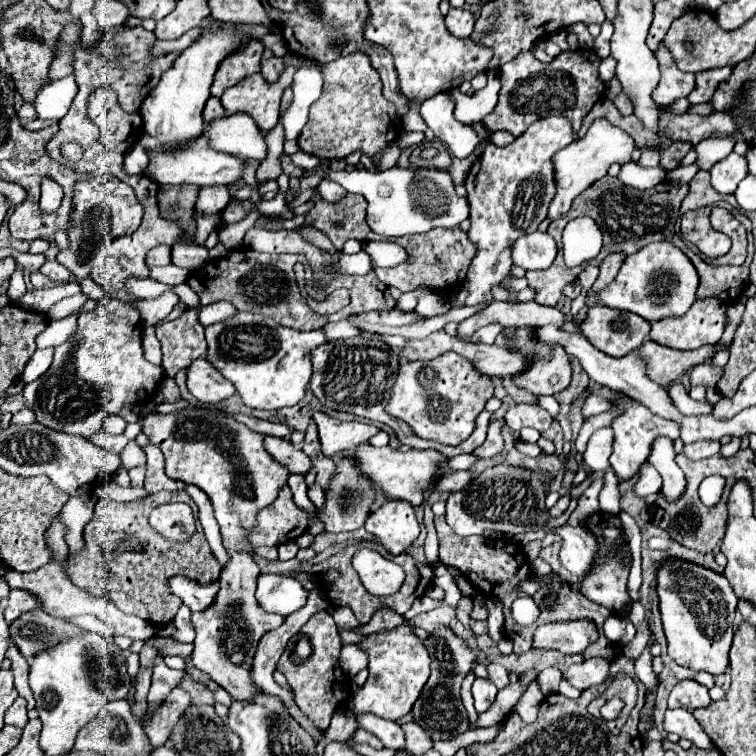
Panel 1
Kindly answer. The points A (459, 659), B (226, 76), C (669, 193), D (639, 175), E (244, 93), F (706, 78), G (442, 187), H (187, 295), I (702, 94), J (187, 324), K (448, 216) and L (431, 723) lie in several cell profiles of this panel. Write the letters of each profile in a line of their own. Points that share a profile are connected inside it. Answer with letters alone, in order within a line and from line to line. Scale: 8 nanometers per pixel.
A L
B
C
D
E
F I
G K
H
J

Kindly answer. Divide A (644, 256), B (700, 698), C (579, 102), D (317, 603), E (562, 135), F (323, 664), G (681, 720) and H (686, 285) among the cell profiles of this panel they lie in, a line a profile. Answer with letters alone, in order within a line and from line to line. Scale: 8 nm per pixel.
A H
B
C
D
E
F
G

